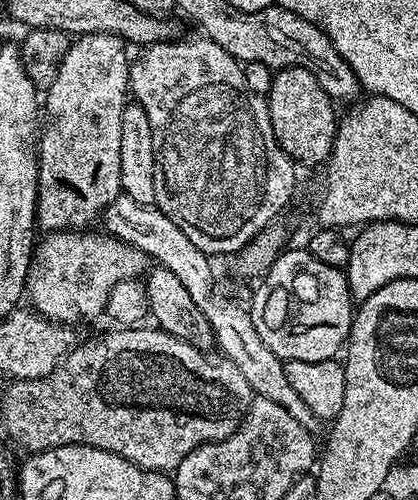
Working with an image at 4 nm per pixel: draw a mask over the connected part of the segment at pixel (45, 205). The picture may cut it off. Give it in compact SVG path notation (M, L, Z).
M93 33L78 36L70 44L59 75L43 97L43 109L53 116L53 122L39 137L37 167L37 219L45 231L85 231L93 220L100 218L117 197L122 196L119 142L123 127L123 111L127 104L131 53L127 42L117 34Z

